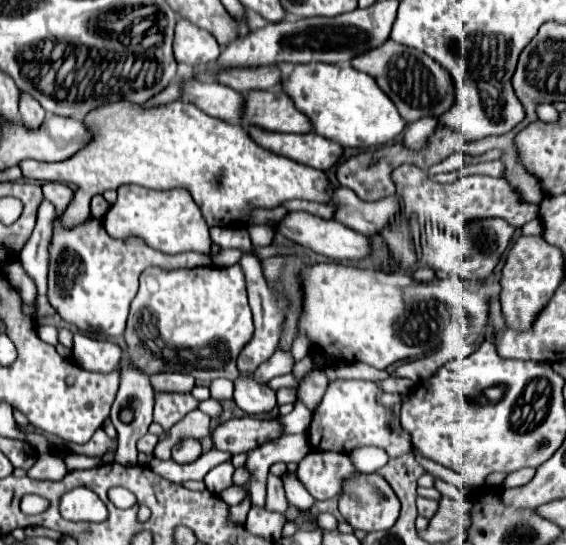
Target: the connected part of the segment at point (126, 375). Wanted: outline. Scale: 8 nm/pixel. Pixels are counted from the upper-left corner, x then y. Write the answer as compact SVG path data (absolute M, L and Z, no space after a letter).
M124 363L120 367L122 379L120 379L120 391L116 395L116 401L112 405L112 425L118 431L118 451L114 455L114 461L120 465L134 465L136 463L136 441L148 433L148 427L152 423L152 407L154 407L154 389L150 385L150 377L148 373L144 373L142 369L134 367L132 363Z

